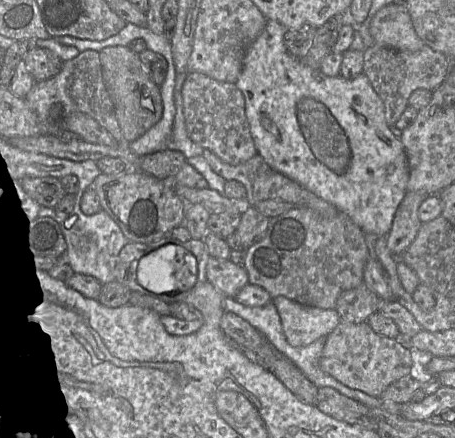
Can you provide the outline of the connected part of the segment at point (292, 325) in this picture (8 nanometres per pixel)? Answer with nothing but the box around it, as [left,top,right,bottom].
[272,296,340,347]

